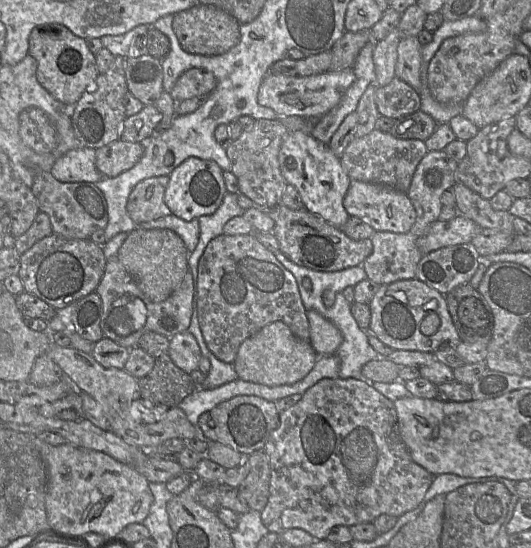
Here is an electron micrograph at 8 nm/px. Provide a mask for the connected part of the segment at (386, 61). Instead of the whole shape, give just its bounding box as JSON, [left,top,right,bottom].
[373,29,400,87]

